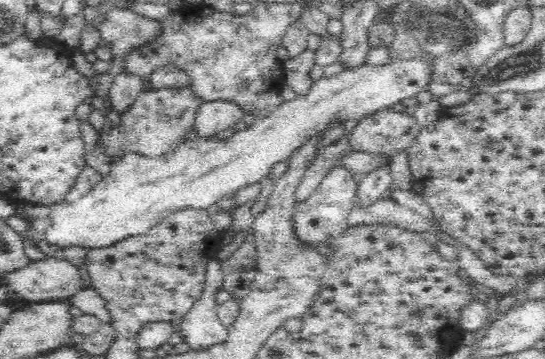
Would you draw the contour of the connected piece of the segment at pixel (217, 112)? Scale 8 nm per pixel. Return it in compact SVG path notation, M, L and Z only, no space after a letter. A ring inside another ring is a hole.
M206 101L197 112L193 136L212 139L215 134L243 120L247 114L236 101Z

